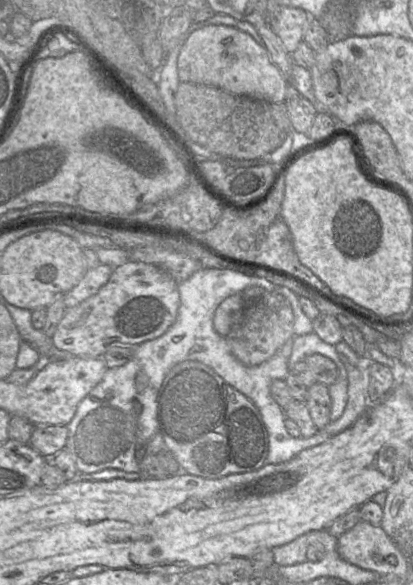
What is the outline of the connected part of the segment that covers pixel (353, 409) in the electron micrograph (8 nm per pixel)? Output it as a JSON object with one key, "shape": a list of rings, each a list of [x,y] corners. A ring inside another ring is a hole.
{"shape":[[[363,358],[358,366],[345,365],[348,372],[348,400],[346,407],[336,421],[329,422],[322,430],[335,436],[352,426],[368,408],[369,367]]]}

